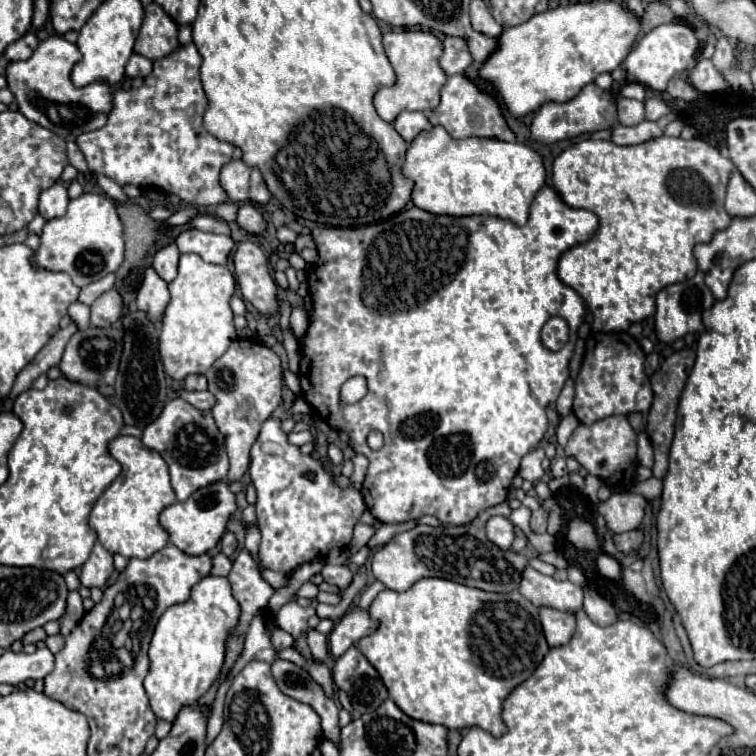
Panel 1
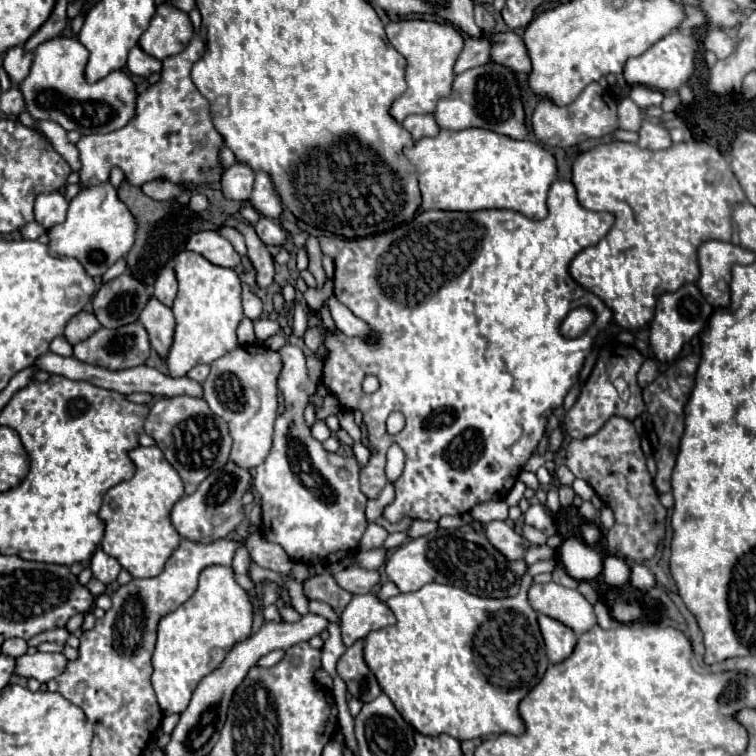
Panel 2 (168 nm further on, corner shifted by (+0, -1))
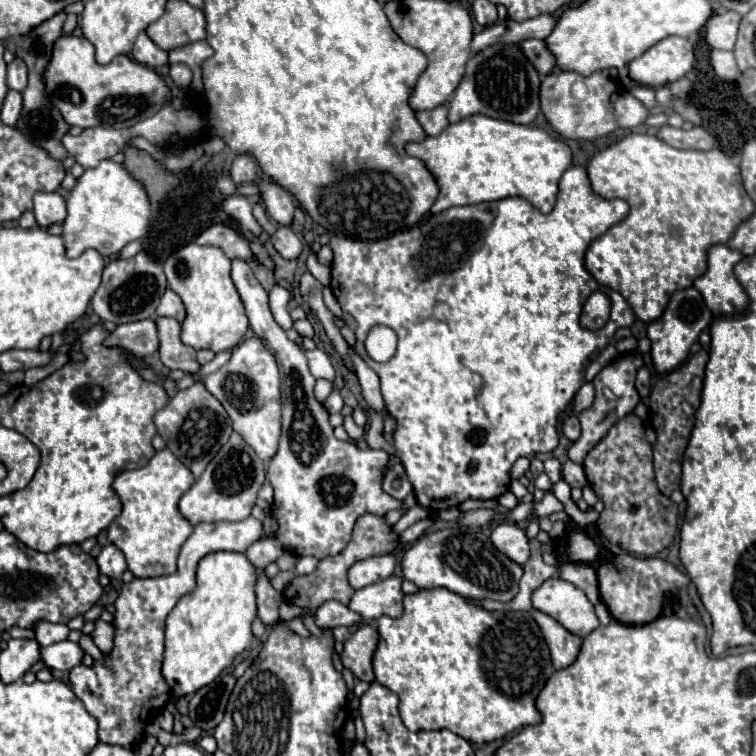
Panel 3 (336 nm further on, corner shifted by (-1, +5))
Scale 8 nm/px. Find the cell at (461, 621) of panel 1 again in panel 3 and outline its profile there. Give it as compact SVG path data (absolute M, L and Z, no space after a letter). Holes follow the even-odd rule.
M429 588L403 598L403 616L377 622L379 644L373 654L375 680L399 696L399 714L411 732L447 728L453 734L483 744L509 732L539 724L535 698L555 672L543 634L529 612L489 612L447 588Z

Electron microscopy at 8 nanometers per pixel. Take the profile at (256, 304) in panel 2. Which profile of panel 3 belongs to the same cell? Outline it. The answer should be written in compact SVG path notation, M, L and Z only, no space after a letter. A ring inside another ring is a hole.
M233 260L231 278L243 300L251 330L275 356L281 376L281 440L277 454L267 466L267 480L275 490L271 512L279 524L275 538L295 556L313 556L317 560L335 556L349 544L359 516L385 516L389 510L403 508L401 500L395 500L381 490L381 472L387 464L387 452L363 450L333 436L329 412L313 396L315 378L309 372L307 358L275 322L269 310L267 292L245 260Z

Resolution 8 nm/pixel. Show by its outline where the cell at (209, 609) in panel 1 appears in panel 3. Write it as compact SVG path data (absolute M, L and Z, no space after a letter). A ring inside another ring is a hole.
M213 552L199 562L195 590L179 600L179 604L171 610L165 622L165 652L163 652L161 674L169 684L169 688L173 690L175 702L187 694L197 692L199 688L207 686L217 676L221 676L225 670L229 670L233 658L251 644L253 638L251 622L257 616L255 578L257 578L255 568L249 564L245 554L239 552Z

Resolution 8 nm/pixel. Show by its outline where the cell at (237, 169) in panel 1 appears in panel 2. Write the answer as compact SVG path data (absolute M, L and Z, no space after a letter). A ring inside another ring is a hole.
M236 162L222 174L222 192L230 200L248 200L254 186L254 170Z

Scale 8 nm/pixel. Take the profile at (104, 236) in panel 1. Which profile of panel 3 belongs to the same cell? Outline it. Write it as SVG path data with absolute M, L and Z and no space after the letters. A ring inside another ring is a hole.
M103 160L97 168L85 170L67 198L67 218L61 234L65 254L69 258L77 258L85 250L93 248L101 256L115 256L125 244L141 240L147 234L149 216L151 204L143 186L121 164Z

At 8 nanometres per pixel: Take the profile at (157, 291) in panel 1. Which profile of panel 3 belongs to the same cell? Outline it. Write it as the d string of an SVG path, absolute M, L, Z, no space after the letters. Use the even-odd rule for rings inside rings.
M159 316L159 318L155 318L155 324L157 324L157 332L159 332L161 362L169 370L179 368L179 370L183 370L187 374L195 372L195 368L199 368L199 364L195 360L195 350L181 344L181 340L179 340L179 334L181 334L179 320Z

